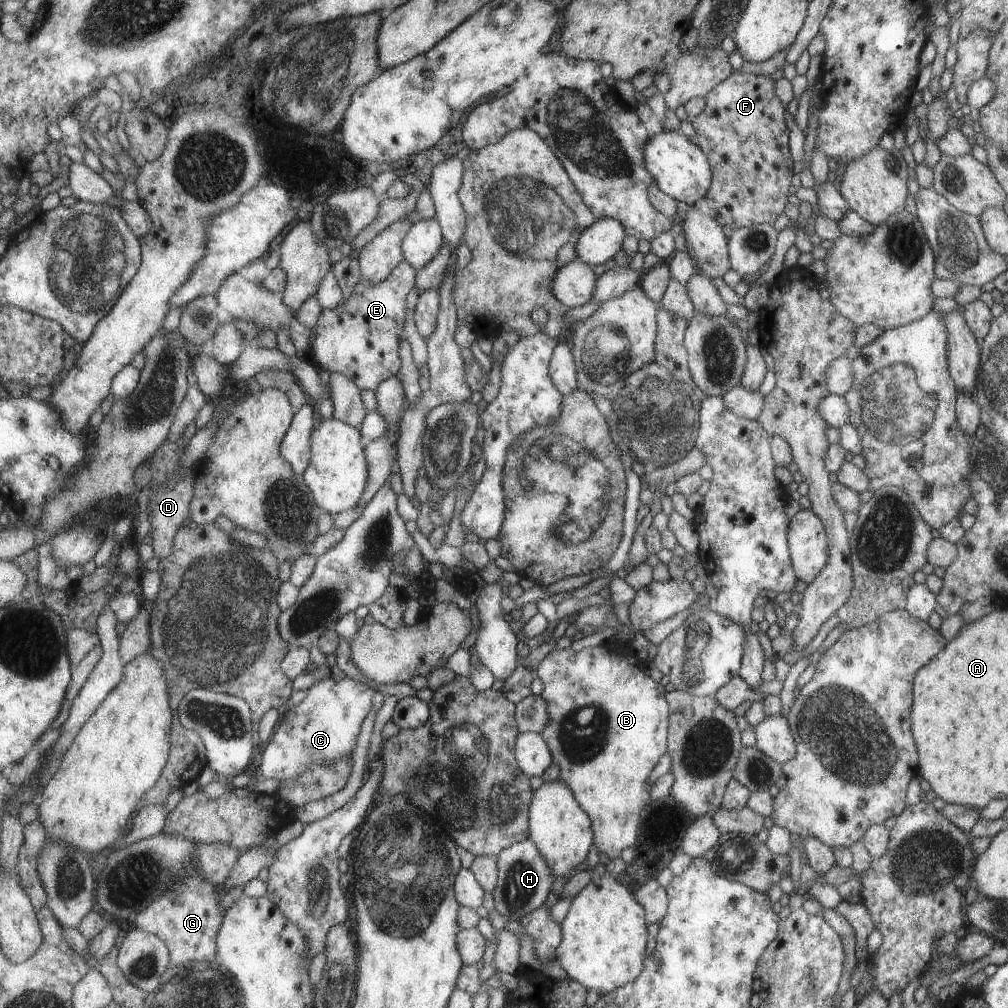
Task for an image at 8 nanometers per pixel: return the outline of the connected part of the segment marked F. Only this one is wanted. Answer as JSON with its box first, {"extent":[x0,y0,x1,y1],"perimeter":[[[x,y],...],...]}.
{"extent":[689,71,791,229],"perimeter":[[[737,71],[731,73],[724,81],[721,81],[719,85],[711,89],[704,97],[704,101],[705,106],[703,110],[701,110],[697,116],[690,119],[689,122],[694,132],[697,134],[697,146],[704,151],[712,171],[711,184],[704,194],[704,200],[707,203],[707,208],[709,208],[708,215],[713,220],[716,220],[721,227],[729,226],[731,229],[748,227],[759,223],[772,225],[773,222],[775,222],[775,218],[783,212],[783,206],[785,206],[785,202],[787,202],[785,188],[787,188],[787,184],[789,184],[789,174],[787,174],[785,170],[791,170],[791,158],[789,158],[789,148],[787,148],[787,126],[785,126],[785,118],[783,118],[783,112],[785,112],[786,108],[783,108],[783,104],[781,104],[781,102],[775,98],[775,94],[773,94],[773,80],[765,78],[763,75]]]}

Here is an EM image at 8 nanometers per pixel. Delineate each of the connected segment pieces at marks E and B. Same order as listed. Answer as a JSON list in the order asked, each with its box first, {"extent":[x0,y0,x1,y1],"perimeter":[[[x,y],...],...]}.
[{"extent":[312,261,417,392],"perimeter":[[[403,261],[379,284],[358,281],[343,306],[325,309],[315,326],[312,344],[315,360],[330,373],[348,376],[360,389],[377,392],[380,384],[401,370],[400,340],[407,320],[407,304],[413,300],[417,271]]]},{"extent":[537,644,669,859],"perimeter":[[[603,644],[598,647],[586,647],[577,652],[567,647],[562,650],[552,650],[549,652],[537,668],[537,677],[544,686],[540,695],[546,700],[549,715],[549,722],[541,734],[553,753],[554,761],[558,763],[560,768],[559,778],[564,779],[570,787],[572,786],[577,800],[592,818],[594,834],[596,835],[595,846],[609,859],[621,856],[621,850],[627,846],[633,846],[635,832],[637,832],[637,822],[639,822],[639,810],[641,810],[641,806],[647,804],[647,800],[650,797],[649,790],[651,790],[651,786],[645,784],[645,778],[649,776],[649,772],[653,770],[653,766],[659,762],[659,758],[667,751],[669,706],[667,700],[665,700],[665,690],[643,674],[643,670],[641,670],[639,662],[635,660],[635,656],[621,656],[621,653],[623,653],[621,648],[611,649],[610,644]]]}]

